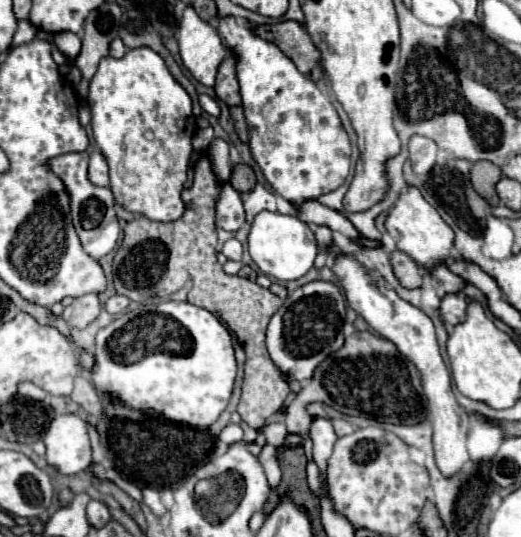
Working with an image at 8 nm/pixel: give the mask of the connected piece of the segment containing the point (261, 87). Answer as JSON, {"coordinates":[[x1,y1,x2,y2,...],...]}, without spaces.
{"coordinates":[[223,16,219,18,217,32,225,48,237,58,237,78,241,86,245,118,249,124,249,146,271,188,291,204,301,204,303,200,319,198,321,194,339,188,349,174,351,144,335,106,325,98,317,84,311,78,305,78,305,74,301,74,299,68,275,44,255,36,245,18]]}

